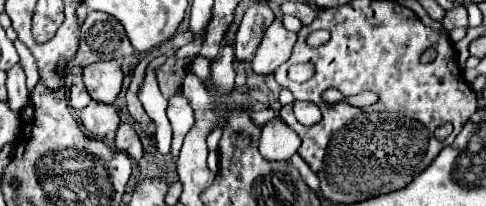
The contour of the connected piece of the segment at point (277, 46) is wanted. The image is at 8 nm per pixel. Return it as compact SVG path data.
M275 19L267 27L263 41L259 43L259 47L255 51L255 57L251 61L251 69L257 75L273 73L279 65L283 65L289 59L295 41L297 41L297 35L293 31L287 31L283 27L281 19Z

